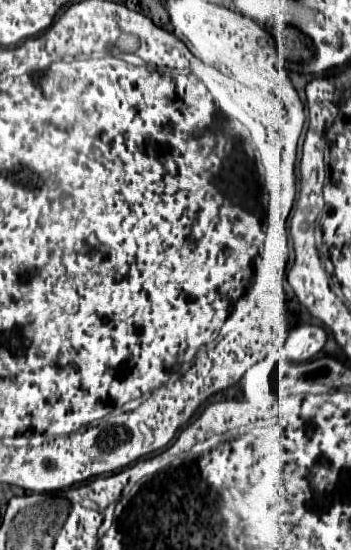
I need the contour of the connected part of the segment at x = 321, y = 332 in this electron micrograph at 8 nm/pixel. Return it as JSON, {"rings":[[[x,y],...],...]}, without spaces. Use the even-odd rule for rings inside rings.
{"rings":[[[304,324],[290,330],[286,340],[286,356],[290,362],[306,362],[314,358],[326,342],[326,330],[322,326]]]}

